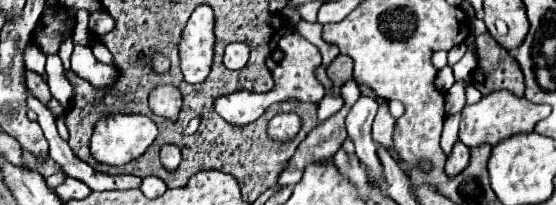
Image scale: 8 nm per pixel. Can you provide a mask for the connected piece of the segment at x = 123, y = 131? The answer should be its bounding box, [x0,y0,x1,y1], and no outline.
[90,113,158,165]

